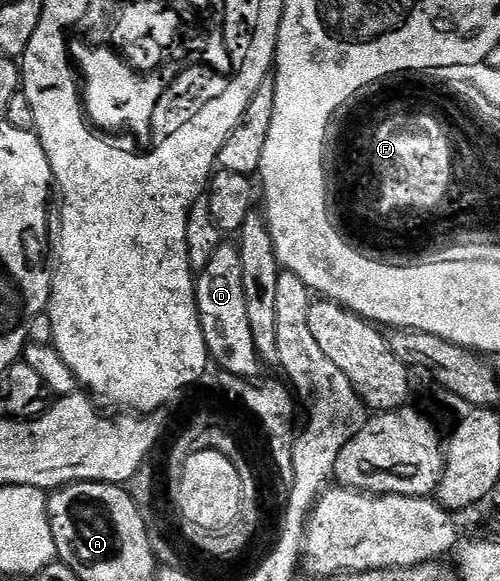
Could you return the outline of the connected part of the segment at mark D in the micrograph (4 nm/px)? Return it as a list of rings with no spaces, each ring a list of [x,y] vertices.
[[[222,242],[207,266],[199,271],[195,281],[195,298],[207,355],[211,361],[216,361],[220,370],[227,374],[255,379],[262,364],[255,348],[252,328],[249,327],[248,312],[245,311],[241,261],[233,243]]]

